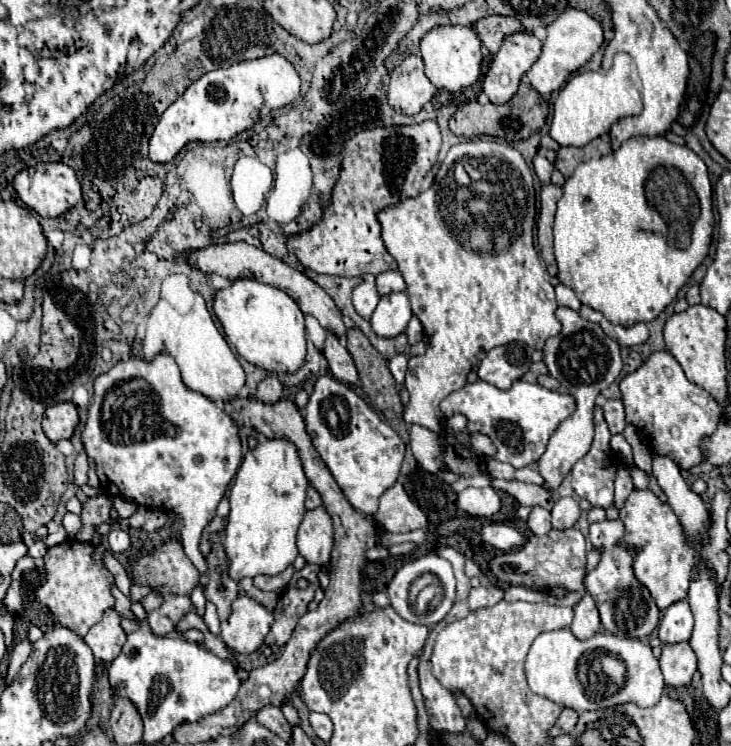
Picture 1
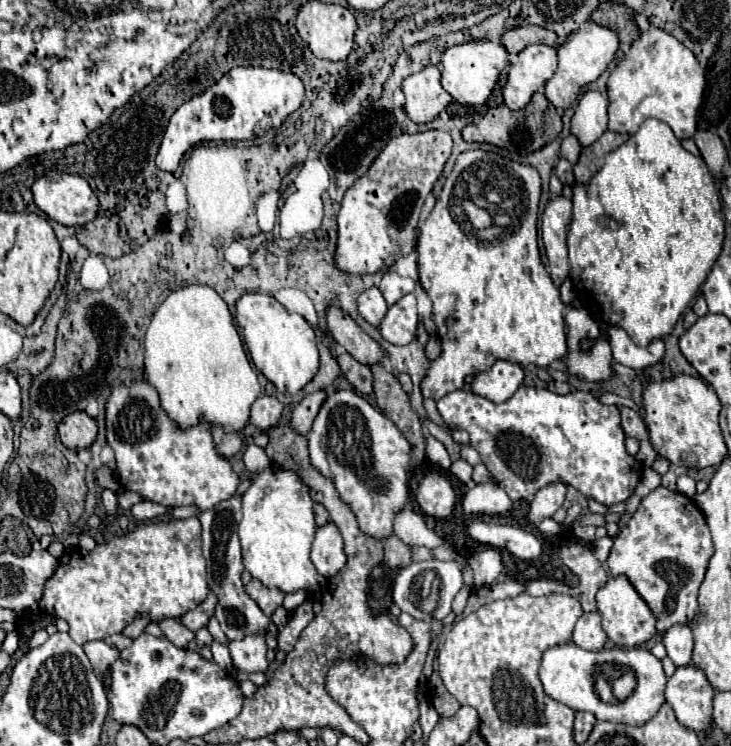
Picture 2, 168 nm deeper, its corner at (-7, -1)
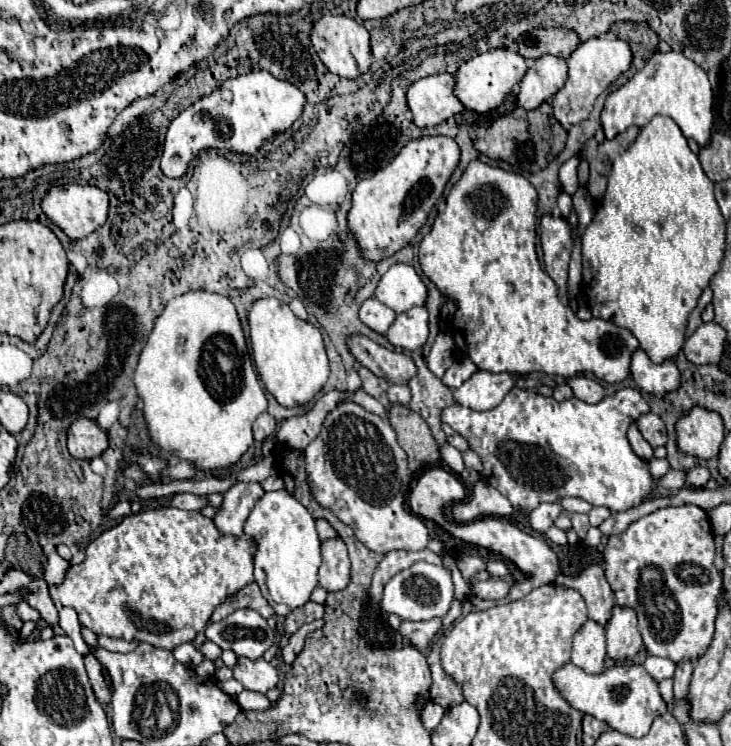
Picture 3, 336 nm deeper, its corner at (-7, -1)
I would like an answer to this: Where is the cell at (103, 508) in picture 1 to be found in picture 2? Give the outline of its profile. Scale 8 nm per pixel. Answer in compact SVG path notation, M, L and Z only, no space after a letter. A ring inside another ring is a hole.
M124 490L124 492L118 492L118 506L124 510L124 512L128 512L136 502L140 502L142 498L138 496L138 494L134 494L134 492L128 492L128 490Z

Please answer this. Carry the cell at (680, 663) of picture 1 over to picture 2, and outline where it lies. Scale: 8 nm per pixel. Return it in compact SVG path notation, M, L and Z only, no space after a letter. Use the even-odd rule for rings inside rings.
M694 664L678 666L668 678L666 702L672 704L676 718L690 730L708 730L708 722L712 720L712 696L714 688L706 674Z

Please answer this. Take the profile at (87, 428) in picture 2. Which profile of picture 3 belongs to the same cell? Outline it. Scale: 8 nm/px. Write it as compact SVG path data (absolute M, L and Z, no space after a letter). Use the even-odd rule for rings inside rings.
M88 418L76 420L68 430L68 450L78 460L92 460L108 448L106 432Z

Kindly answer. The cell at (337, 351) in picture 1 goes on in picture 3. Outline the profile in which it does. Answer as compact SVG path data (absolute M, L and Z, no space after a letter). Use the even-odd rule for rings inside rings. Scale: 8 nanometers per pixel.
M360 368L360 378L362 378L362 388L366 394L374 396L374 398L382 398L382 394L388 390L388 382L380 376L374 376L368 368Z

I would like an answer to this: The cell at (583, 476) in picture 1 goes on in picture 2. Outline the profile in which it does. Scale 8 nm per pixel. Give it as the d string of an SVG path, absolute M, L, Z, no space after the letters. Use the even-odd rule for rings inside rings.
M520 386L512 398L496 404L474 392L456 390L438 400L438 412L444 422L456 424L470 434L472 448L480 454L484 466L492 472L496 484L502 486L512 500L530 498L546 484L562 480L564 484L574 486L582 496L604 506L612 506L628 500L640 480L642 468L636 458L630 456L624 448L624 432L620 426L618 406L606 406L590 392L576 390L560 396L546 388Z

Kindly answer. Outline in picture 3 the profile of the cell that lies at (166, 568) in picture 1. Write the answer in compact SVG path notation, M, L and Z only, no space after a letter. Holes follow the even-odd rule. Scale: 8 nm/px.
M174 506L144 510L124 516L118 526L92 540L86 546L86 560L78 566L70 566L66 580L60 586L50 586L50 596L56 608L72 606L78 612L80 624L94 634L122 638L126 642L148 642L154 648L174 650L184 642L192 642L198 632L206 630L216 606L254 582L254 550L256 540L252 536L224 536L214 526L214 520L200 512Z

